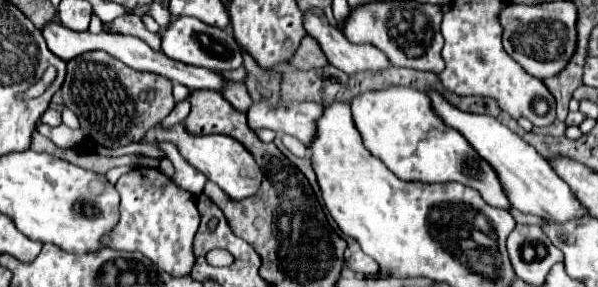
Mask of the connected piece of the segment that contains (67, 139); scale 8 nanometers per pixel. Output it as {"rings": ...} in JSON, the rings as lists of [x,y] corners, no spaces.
{"rings":[[[40,124],[38,126],[38,132],[42,136],[46,136],[46,138],[50,138],[60,148],[76,148],[76,146],[82,146],[84,140],[86,140],[86,134],[82,130],[70,130],[64,124],[60,124],[56,128],[46,126],[46,124]]]}

